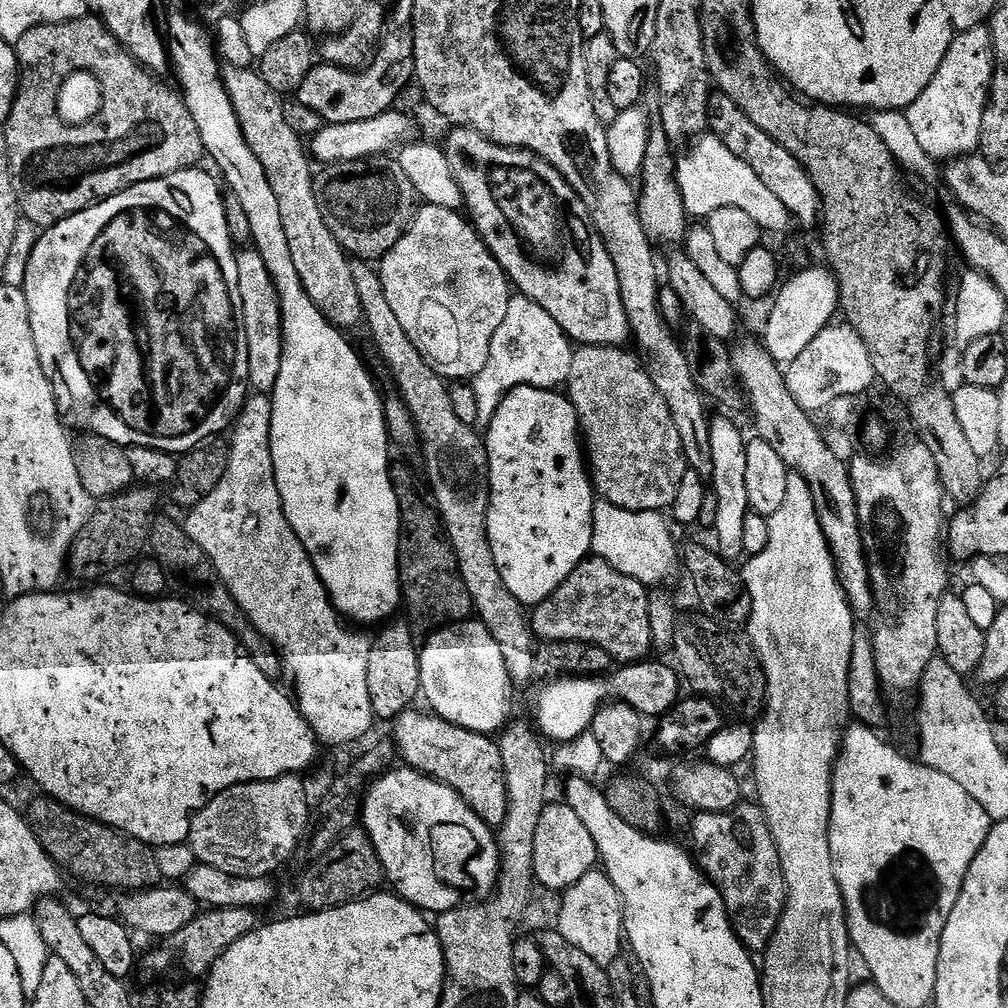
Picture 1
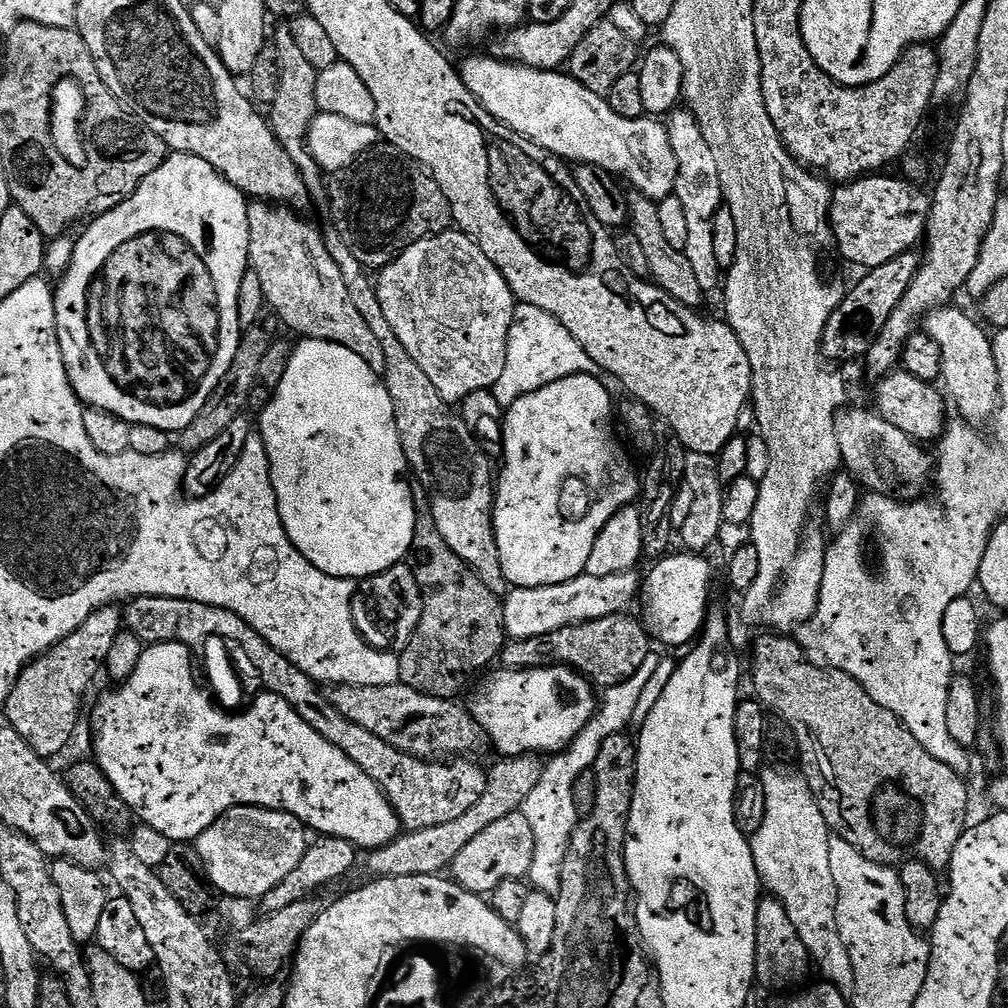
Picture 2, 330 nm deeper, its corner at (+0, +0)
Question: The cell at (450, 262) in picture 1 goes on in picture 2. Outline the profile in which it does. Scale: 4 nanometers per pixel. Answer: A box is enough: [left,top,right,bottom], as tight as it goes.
[375,230,518,405]

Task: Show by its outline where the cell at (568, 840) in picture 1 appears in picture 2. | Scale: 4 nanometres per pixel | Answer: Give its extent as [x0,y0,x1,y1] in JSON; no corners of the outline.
[450,811,534,894]

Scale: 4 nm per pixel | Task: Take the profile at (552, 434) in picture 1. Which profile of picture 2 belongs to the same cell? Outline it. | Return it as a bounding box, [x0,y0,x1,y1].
[492,374,641,588]

